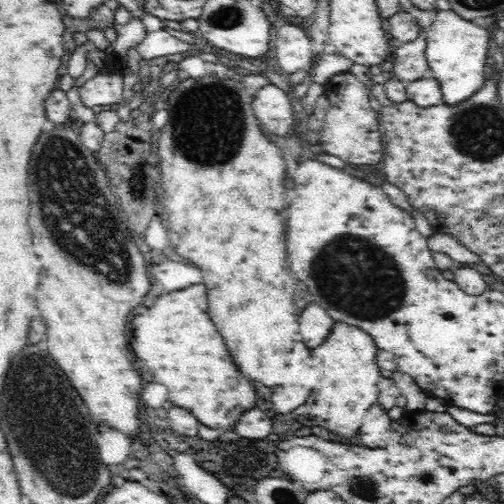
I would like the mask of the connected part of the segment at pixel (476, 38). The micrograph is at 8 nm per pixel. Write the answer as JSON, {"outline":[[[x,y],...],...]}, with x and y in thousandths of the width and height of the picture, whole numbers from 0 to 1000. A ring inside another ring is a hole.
{"outline":[[[897,18],[867,20],[861,44],[841,60],[841,109],[851,155],[871,165],[873,202],[899,212],[929,198],[966,159],[964,119],[976,103],[976,75],[956,52],[917,36]]]}

